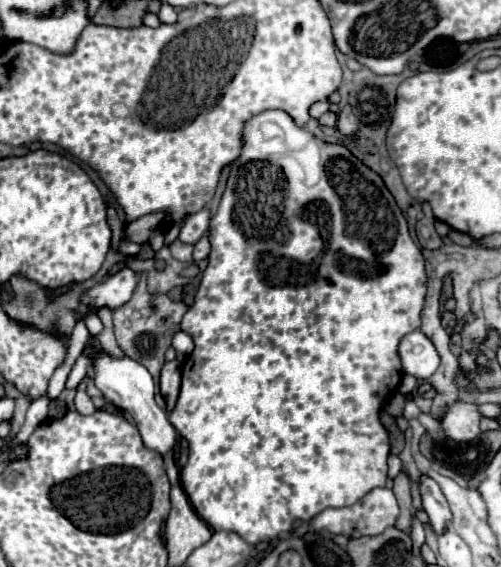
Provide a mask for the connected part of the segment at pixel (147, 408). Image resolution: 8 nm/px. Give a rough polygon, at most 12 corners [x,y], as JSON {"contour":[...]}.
{"contour":[[96,358],[96,388],[136,422],[148,450],[168,454],[176,430],[154,400],[150,372]]}

